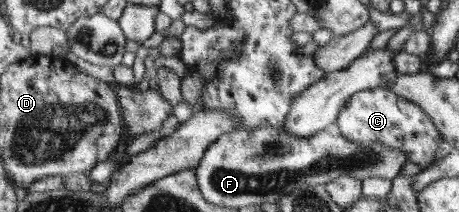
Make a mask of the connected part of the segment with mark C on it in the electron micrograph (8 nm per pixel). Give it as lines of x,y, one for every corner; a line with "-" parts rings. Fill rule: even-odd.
374,87
352,95
348,104
342,108
334,130
342,133
347,140
356,145
384,145
400,148
408,154
408,160
428,169
434,164
436,154
442,146
443,133
435,121
416,103
396,95
392,89

